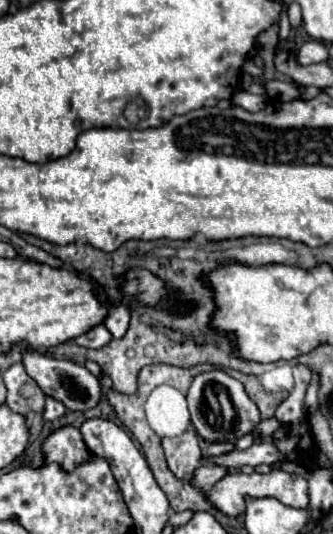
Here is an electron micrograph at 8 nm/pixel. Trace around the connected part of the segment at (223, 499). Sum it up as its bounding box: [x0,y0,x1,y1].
[203,471,309,517]

